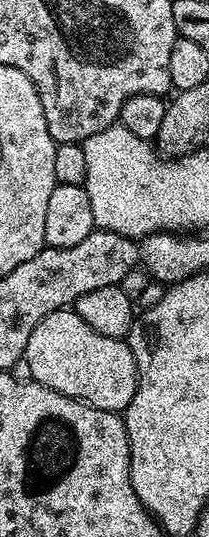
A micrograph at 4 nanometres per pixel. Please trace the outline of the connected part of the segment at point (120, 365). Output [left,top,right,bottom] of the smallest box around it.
[25,310,138,413]

